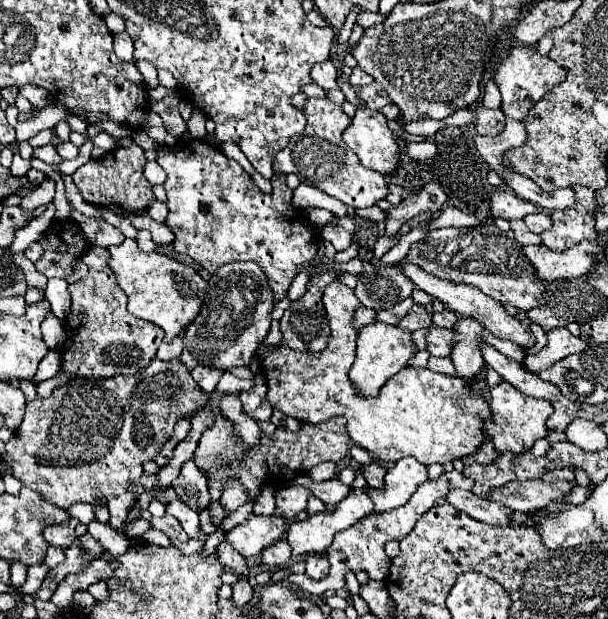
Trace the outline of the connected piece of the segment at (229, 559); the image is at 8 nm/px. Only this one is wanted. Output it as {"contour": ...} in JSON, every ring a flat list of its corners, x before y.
{"contour":[[223,541,223,543,217,547,217,553,219,553,219,561,221,561,229,571,237,573,239,577,247,577,247,575,249,575,249,567,247,567,245,557,239,555,237,551,233,551,229,543]]}

